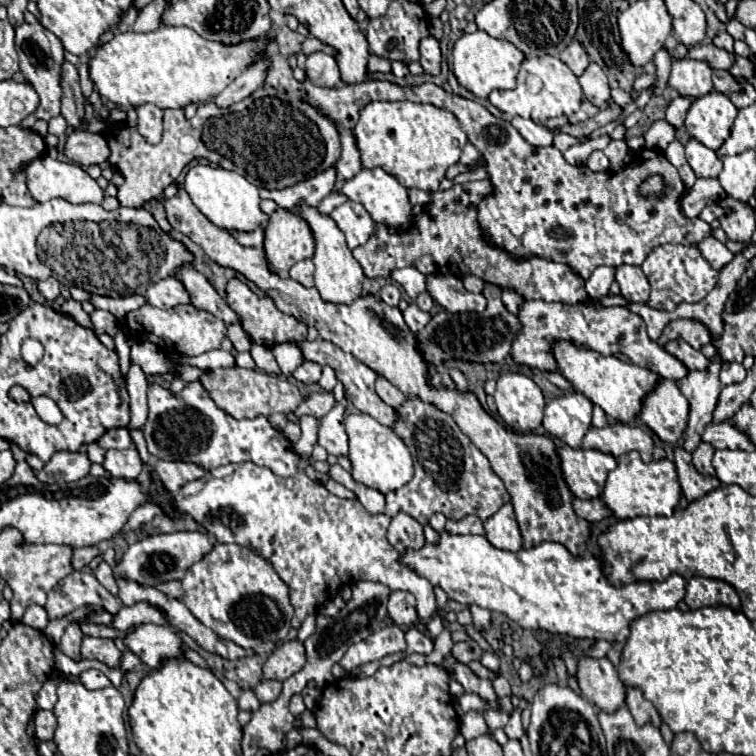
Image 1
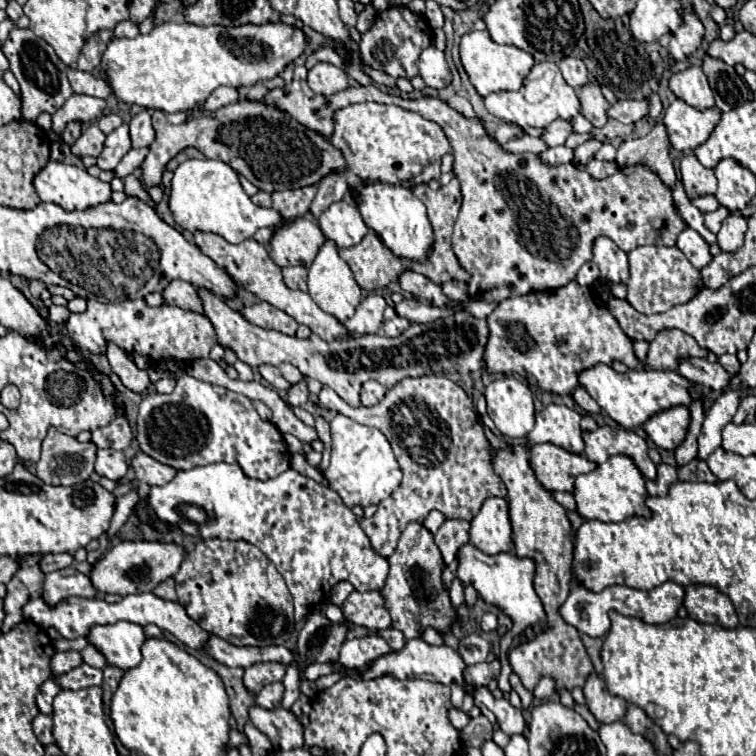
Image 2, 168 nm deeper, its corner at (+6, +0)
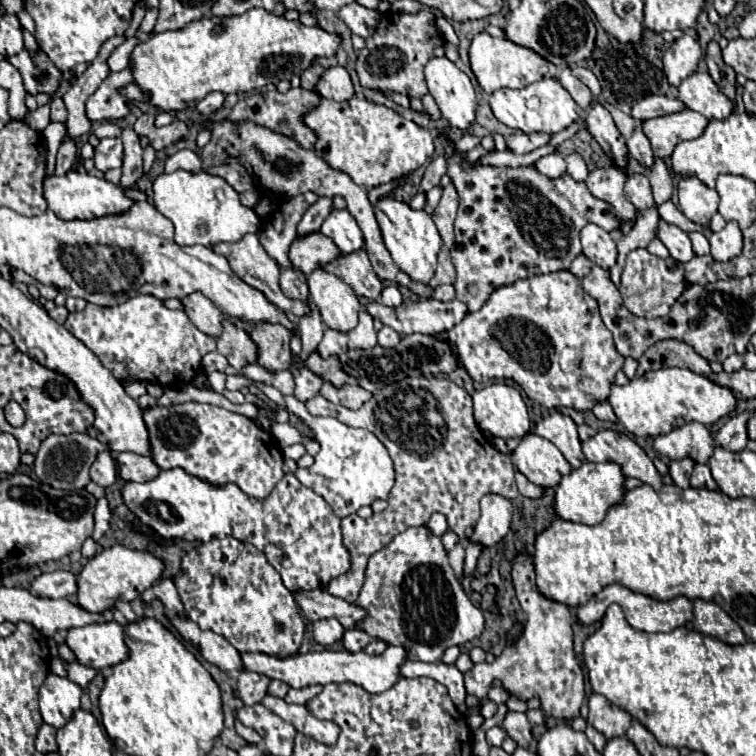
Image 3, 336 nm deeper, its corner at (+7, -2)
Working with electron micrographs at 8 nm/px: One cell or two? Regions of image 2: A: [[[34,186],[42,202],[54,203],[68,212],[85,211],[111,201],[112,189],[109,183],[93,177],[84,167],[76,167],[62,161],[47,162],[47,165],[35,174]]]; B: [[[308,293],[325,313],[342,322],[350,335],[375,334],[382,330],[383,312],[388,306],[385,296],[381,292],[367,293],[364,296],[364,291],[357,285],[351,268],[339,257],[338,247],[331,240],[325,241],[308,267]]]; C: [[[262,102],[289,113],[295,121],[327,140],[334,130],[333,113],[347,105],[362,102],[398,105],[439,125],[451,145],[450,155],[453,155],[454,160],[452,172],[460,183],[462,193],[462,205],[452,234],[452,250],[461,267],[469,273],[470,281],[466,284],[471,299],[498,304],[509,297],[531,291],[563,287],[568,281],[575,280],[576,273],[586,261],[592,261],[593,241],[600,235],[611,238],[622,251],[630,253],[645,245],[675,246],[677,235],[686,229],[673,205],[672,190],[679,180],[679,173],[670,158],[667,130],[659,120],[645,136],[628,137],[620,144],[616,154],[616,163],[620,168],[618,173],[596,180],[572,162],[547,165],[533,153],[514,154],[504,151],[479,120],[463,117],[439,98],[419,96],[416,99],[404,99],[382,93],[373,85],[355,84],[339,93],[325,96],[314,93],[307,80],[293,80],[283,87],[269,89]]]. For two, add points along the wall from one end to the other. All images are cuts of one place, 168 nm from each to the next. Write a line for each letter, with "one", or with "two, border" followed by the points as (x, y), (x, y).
A: one
B: two, border (363, 295), (353, 315), (342, 322)
C: two, border (620, 168), (622, 166), (643, 164), (671, 190)

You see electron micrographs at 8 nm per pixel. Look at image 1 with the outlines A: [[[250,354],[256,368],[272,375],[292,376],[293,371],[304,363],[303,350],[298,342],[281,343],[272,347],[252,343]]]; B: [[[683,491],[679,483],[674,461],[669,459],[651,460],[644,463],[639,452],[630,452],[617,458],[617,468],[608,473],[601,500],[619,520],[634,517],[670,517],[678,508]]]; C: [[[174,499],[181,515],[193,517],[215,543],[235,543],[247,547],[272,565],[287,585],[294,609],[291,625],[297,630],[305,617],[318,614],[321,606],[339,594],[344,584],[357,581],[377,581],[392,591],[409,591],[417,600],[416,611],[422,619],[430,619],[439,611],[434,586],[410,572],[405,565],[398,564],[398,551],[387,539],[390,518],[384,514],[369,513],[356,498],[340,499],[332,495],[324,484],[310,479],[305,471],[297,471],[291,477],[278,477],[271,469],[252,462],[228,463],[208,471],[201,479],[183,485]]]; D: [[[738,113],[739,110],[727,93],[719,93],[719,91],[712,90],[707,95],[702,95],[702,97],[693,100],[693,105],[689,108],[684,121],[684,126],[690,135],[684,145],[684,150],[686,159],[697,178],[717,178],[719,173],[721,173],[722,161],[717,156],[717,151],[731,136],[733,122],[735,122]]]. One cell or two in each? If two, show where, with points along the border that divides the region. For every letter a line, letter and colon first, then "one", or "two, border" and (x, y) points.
A: two, border (271, 347), (270, 351), (282, 374)
B: one
C: one
D: two, border (690, 136), (695, 136), (716, 152)

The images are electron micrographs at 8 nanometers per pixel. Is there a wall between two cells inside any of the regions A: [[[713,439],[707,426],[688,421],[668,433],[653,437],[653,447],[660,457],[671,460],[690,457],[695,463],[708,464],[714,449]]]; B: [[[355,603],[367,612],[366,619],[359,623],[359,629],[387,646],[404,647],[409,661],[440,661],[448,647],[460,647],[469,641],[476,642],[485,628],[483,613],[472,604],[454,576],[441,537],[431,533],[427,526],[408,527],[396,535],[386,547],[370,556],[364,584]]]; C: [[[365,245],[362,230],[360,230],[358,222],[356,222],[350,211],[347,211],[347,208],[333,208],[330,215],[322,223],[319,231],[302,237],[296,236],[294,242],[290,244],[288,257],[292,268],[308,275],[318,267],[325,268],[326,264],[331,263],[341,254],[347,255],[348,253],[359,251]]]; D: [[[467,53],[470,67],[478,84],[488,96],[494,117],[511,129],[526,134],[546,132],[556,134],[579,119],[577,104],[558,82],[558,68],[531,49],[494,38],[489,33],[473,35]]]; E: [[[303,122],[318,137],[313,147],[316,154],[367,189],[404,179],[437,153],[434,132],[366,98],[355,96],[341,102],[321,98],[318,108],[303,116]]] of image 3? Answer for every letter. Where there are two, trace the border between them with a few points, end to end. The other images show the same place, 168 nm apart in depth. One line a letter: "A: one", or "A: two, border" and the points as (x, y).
A: one
B: one
C: two, border (319, 230), (333, 242), (341, 253)
D: two, border (556, 78), (545, 76), (522, 88), (498, 88), (488, 96)
E: one

